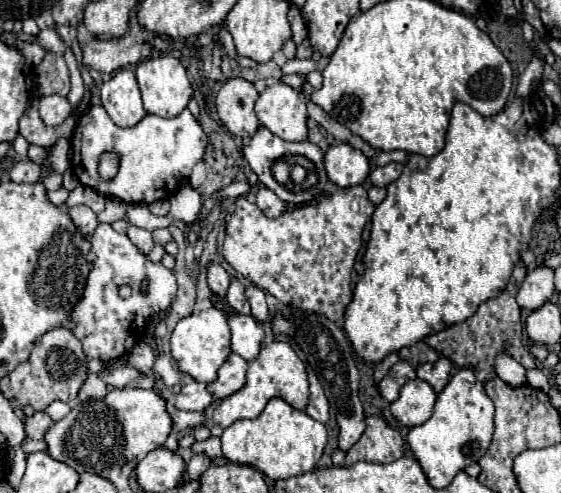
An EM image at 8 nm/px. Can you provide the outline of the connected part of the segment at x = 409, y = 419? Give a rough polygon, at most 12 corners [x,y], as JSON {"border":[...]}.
{"border":[[414,378],[392,402],[394,418],[412,428],[432,416],[436,390]]}

